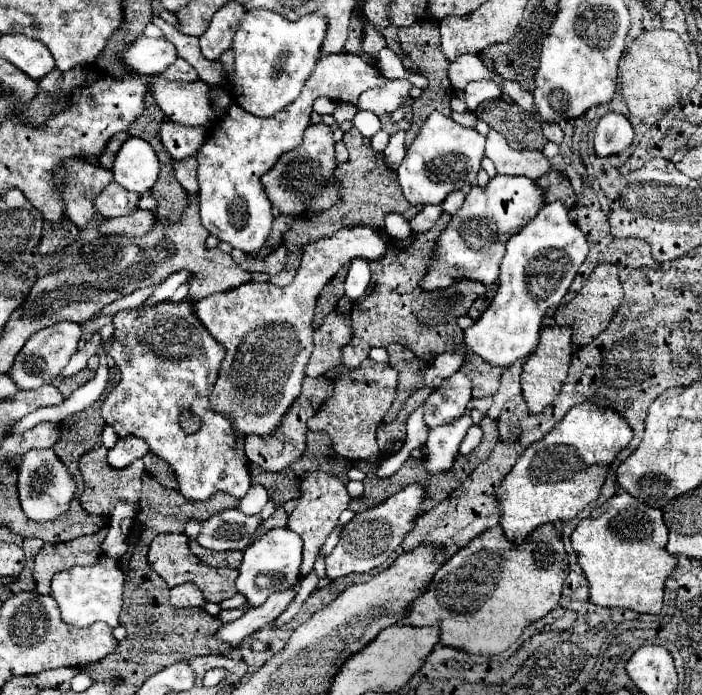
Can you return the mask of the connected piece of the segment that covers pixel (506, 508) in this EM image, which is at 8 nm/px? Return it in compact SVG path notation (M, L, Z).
M590 403L570 409L544 439L532 443L520 455L512 471L502 479L496 497L500 503L500 527L508 541L522 543L536 527L570 521L596 501L610 463L630 439L632 429L612 409L598 409Z

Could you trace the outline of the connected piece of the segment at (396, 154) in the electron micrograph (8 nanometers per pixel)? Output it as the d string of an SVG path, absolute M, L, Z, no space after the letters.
M400 131L398 135L390 135L390 143L388 147L384 149L384 157L386 157L386 163L388 167L396 169L402 159L404 159L404 153L406 153L406 147L404 147L404 139L406 139L406 131Z

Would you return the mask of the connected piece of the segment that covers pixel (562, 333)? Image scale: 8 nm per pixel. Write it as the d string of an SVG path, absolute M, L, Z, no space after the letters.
M554 325L554 327L544 327L540 333L540 345L536 349L536 353L532 357L526 359L524 363L524 371L520 375L520 383L522 383L522 395L528 403L528 409L532 413L540 413L544 407L548 407L558 391L562 389L566 375L568 375L568 365L572 359L572 329L568 325Z

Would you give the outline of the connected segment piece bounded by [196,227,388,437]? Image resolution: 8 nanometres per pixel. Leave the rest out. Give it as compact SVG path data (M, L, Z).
M370 227L340 229L334 237L326 237L304 247L302 263L290 285L276 287L272 283L246 283L240 285L238 289L230 289L230 293L214 293L214 297L206 297L198 301L196 315L210 331L210 335L226 349L226 357L222 361L218 381L212 389L212 401L210 401L212 409L226 415L228 421L232 421L234 429L238 429L244 435L268 437L270 433L274 433L274 427L278 429L282 415L288 413L290 405L298 399L298 393L302 391L302 381L306 377L304 367L314 347L312 317L314 317L318 293L346 263L350 263L356 257L374 261L382 257L382 253L386 253L386 245L388 245L386 237L382 237L378 231Z

